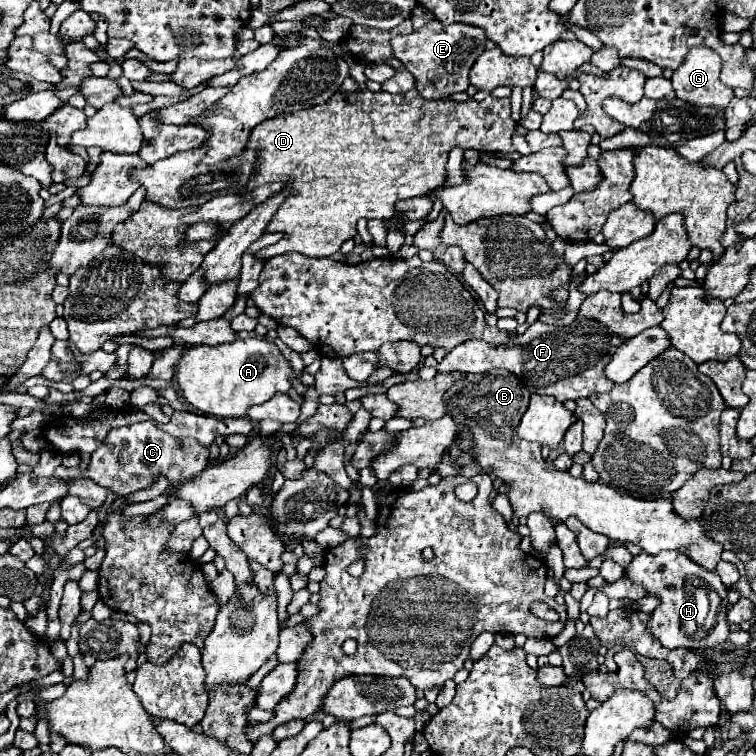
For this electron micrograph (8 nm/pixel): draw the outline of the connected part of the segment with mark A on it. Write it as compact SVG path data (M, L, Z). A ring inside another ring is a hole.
M256 336L236 340L232 344L190 346L180 358L174 378L182 398L200 410L200 414L216 418L240 418L246 416L250 406L272 398L274 392L288 392L292 388L290 378L294 378L294 372L274 342Z

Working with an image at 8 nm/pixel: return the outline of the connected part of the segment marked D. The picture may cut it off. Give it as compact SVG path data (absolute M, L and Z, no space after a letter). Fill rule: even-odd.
M360 88L356 94L334 94L330 96L328 102L324 104L318 104L318 106L312 106L312 108L306 108L306 110L298 110L294 114L280 114L272 120L266 120L262 122L260 126L256 126L250 134L250 140L248 140L248 146L252 148L258 148L260 150L260 156L258 156L258 164L256 164L256 174L250 178L248 182L248 188L256 188L260 184L270 184L270 182L288 182L286 186L296 190L296 194L288 196L286 202L280 206L280 210L276 212L276 216L270 220L268 224L268 230L266 232L284 232L286 238L282 238L278 244L274 246L268 246L264 250L260 250L260 258L272 258L272 256L278 256L278 254L286 254L288 250L296 250L300 254L306 254L306 256L314 256L314 258L320 258L320 256L332 256L340 250L340 246L354 238L356 236L356 222L360 218L394 218L398 216L398 210L394 208L398 200L408 200L408 198L416 198L416 196L428 196L432 194L436 188L440 188L446 180L446 162L448 162L448 154L454 146L462 148L462 150L476 150L476 152L486 152L486 154L498 154L498 152L516 152L516 148L512 146L512 140L510 136L514 134L516 130L516 122L510 118L510 100L508 98L494 98L494 96L486 96L482 102L476 102L474 98L470 98L468 102L456 102L452 98L444 98L444 100L424 100L416 90L408 90L408 92L400 92L400 94L390 94L390 92L370 92L366 88Z

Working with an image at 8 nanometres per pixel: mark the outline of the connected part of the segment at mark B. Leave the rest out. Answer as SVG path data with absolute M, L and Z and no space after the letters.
M506 370L466 374L466 380L456 382L446 392L448 414L452 414L458 424L466 424L474 434L476 446L470 452L476 454L478 466L482 466L484 470L492 468L496 478L502 478L504 484L512 484L508 500L512 502L512 510L518 518L528 516L530 512L544 512L546 516L560 522L570 516L576 516L590 530L604 534L610 540L634 542L652 556L660 554L662 550L686 548L686 556L692 558L692 562L696 562L698 566L702 566L704 570L716 568L724 548L712 542L712 538L708 538L708 530L704 530L700 518L680 518L674 512L670 498L632 498L614 490L612 486L572 478L568 472L556 470L540 456L540 444L520 440L516 430L528 408L528 400L530 392L524 382Z

